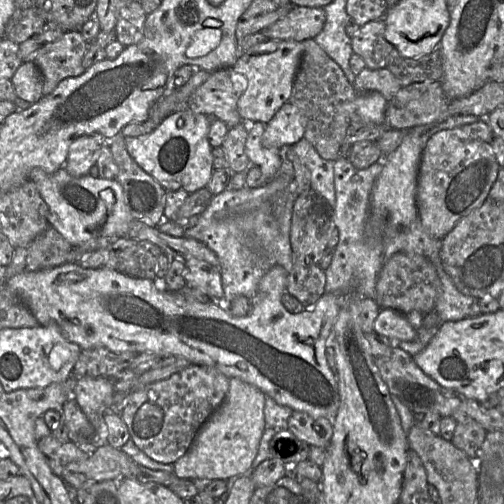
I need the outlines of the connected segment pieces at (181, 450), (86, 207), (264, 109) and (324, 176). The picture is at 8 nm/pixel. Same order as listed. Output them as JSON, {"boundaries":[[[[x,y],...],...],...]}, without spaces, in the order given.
{"boundaries":[[[[191,365],[167,379],[131,393],[120,415],[128,428],[130,439],[142,452],[157,462],[173,464],[189,450],[200,427],[224,400],[228,387],[229,378],[220,371],[207,366]]],[[[64,167],[53,173],[34,170],[29,175],[48,207],[48,223],[73,247],[89,241],[110,242],[126,237],[134,218],[126,206],[122,186],[115,179],[95,178],[90,174],[74,177]]],[[[267,40],[243,52],[232,68],[232,81],[239,97],[238,112],[244,123],[267,124],[290,98],[297,74],[303,42]]],[[[304,138],[295,143],[292,149],[299,161],[310,172],[311,188],[323,198],[327,210],[328,206],[334,209],[336,193],[333,167],[335,161],[323,159]]]]}

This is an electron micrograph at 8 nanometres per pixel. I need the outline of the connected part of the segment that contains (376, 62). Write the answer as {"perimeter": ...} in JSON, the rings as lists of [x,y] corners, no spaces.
{"perimeter":[[[383,19],[362,26],[352,38],[352,50],[370,69],[386,68],[394,46],[385,38],[386,25]]]}

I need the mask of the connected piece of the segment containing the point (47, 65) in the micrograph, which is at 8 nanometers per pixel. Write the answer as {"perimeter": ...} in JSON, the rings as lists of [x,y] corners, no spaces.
{"perimeter":[[[79,30],[65,32],[54,42],[40,46],[34,59],[42,77],[42,94],[48,95],[64,79],[81,75],[83,57],[89,48]]]}

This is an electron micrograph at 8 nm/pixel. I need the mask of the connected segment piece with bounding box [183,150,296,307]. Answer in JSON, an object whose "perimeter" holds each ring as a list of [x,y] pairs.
{"perimeter":[[[281,150],[281,157],[283,160],[283,167],[280,170],[279,174],[274,179],[270,180],[267,184],[265,184],[262,187],[250,188],[244,186],[241,189],[225,190],[217,195],[212,195],[208,207],[198,216],[197,224],[193,227],[186,228],[184,230],[183,237],[193,238],[204,243],[208,248],[210,248],[216,254],[219,261],[219,268],[221,271],[223,296],[220,300],[215,300],[215,301],[220,302],[224,307],[229,307],[231,301],[239,295],[243,295],[250,299],[253,299],[257,293],[259,281],[273,266],[281,265],[287,271],[290,271],[292,268],[294,258],[293,258],[291,241],[290,241],[290,228],[291,228],[293,205],[296,199],[295,181],[293,180],[292,165],[290,161],[286,159],[283,150]]]}

